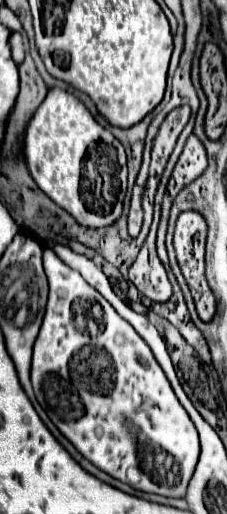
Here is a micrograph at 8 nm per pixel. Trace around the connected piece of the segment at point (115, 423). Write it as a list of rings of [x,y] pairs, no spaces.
[[[52,248],[43,249],[42,260],[49,294],[43,329],[33,351],[31,381],[37,401],[75,449],[101,471],[127,483],[127,469],[137,465],[143,473],[137,489],[185,497],[193,477],[185,471],[195,471],[201,453],[199,433],[149,345]]]

